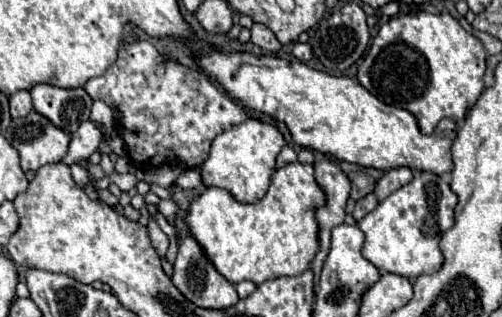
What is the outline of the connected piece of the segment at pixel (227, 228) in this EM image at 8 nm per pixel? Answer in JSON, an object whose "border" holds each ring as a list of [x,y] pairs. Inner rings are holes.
{"border":[[[289,163],[273,173],[271,187],[267,195],[257,203],[241,203],[237,201],[229,191],[221,187],[207,187],[189,207],[187,223],[191,235],[201,243],[201,247],[207,251],[209,259],[217,267],[217,271],[227,277],[231,283],[239,281],[253,281],[253,283],[265,283],[269,279],[287,277],[287,275],[299,275],[309,269],[311,261],[315,259],[319,251],[319,223],[315,217],[315,211],[325,205],[325,193],[317,185],[313,175],[313,165],[307,163]]]}

